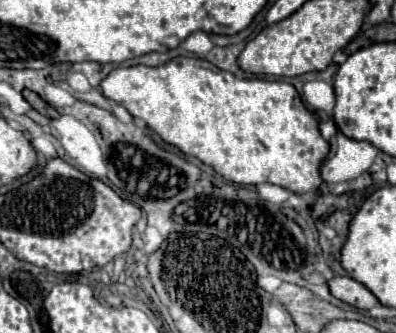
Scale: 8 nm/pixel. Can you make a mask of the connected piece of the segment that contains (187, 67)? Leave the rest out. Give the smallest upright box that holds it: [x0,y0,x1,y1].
[100,57,328,193]

